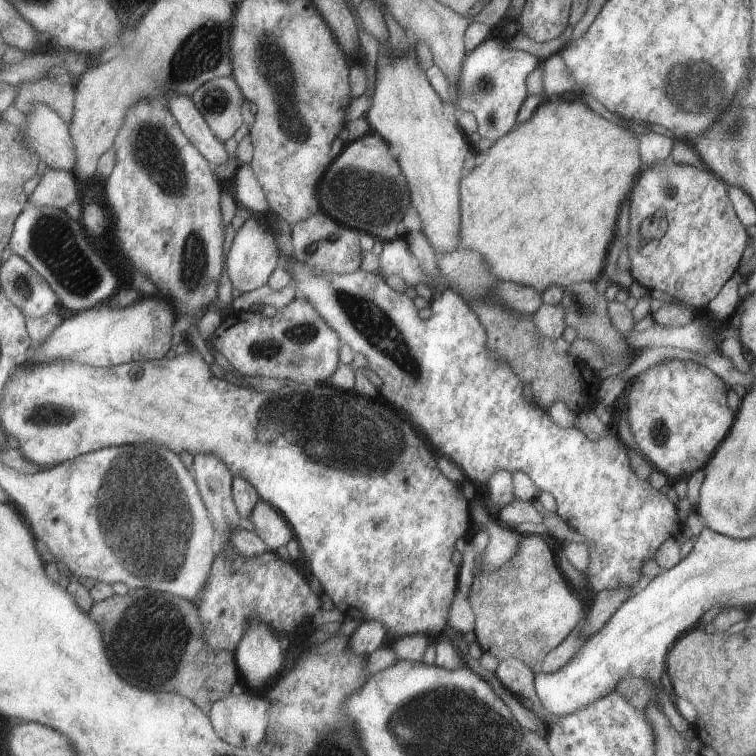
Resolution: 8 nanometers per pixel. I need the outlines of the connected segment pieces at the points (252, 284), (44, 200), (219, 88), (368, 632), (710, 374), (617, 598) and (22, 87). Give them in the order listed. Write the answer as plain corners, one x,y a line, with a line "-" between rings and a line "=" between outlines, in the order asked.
252,216
236,232
226,258
228,276
233,288
241,293
250,292
267,284
269,276
281,265
276,239
269,226
260,218
=
46,168
29,202
36,206
52,206
65,210
74,200
82,199
83,186
72,171
=
232,75
205,82
191,98
220,142
232,138
242,126
241,110
245,98
=
363,620
357,630
349,636
347,648
358,656
367,657
388,642
386,626
382,622
366,622
=
666,359
655,366
646,369
644,372
638,374
638,376
633,378
633,381
628,385
626,391
628,396
628,415
624,418
625,433
629,438
630,443
639,450
640,453
656,468
656,470
661,471
664,475
667,475
671,482
683,480
689,477
693,472
696,472
700,467
705,467
708,460
712,458
714,450
720,446
720,442
728,436
730,428
735,421
735,415
732,414
730,406
726,401
727,390
726,383
720,379
710,368
691,360
681,360
681,359
=
612,588
595,593
594,601
586,618
584,628
580,630
582,638
588,638
600,632
606,623
618,612
618,608
634,596
636,590
633,588
=
46,74
36,82
26,82
16,86
14,107
26,114
32,106
46,104
56,110
64,120
70,123
74,114
74,84
58,84

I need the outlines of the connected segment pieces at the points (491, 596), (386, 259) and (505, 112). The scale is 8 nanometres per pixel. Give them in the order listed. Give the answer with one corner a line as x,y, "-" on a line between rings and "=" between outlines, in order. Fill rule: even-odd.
520,534
522,540
512,560
490,572
480,572
474,577
468,602
474,612
475,643
481,652
488,652
503,662
509,658
519,659
531,669
536,668
543,658
556,648
580,624
584,616
584,600
582,596
568,584
568,580
556,564
554,552
548,543
535,534
=
399,234
394,240
383,241
383,250
377,256
379,260
378,274
384,278
388,276
400,276
408,286
425,284
430,282
426,278
428,274
420,268
420,262
414,254
410,252
408,243
=
499,29
486,38
474,50
467,50
462,62
462,74
456,86
450,84
441,68
433,64
426,71
428,82
436,90
442,102
450,102
458,113
472,112
476,118
481,138
491,141
502,138
516,125
520,106
528,92
526,78
536,66
541,66
541,60
535,55
518,49
508,49
508,40
499,35

